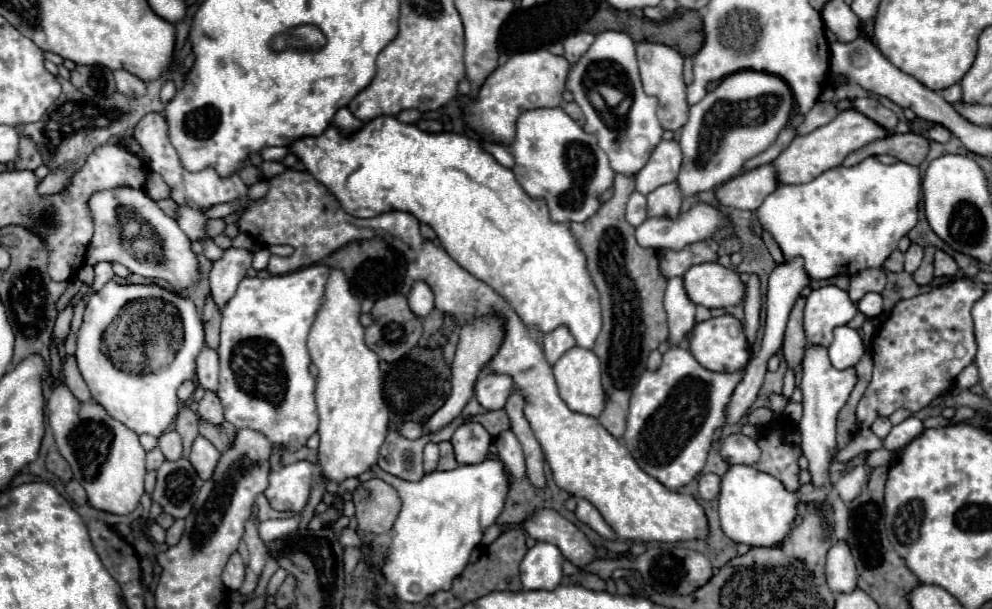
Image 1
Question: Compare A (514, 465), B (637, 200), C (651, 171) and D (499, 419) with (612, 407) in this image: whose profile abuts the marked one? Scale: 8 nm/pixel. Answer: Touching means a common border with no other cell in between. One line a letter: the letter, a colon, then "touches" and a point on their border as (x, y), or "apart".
A: apart
B: touches (625, 211)
C: touches (635, 182)
D: apart

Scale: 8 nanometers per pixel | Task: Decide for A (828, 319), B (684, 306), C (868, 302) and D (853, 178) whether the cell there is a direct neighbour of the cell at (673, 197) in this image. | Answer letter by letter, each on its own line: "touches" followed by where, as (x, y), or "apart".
A: apart
B: apart
C: apart
D: apart

